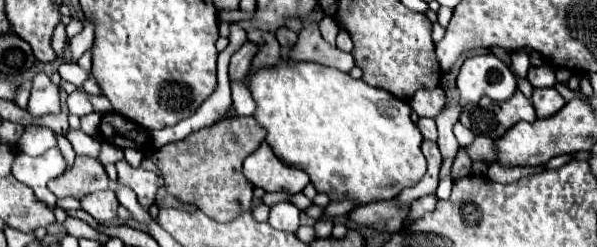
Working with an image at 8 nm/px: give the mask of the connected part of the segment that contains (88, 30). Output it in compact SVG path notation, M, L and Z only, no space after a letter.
M84 17L84 31L70 39L72 59L76 61L78 57L82 57L82 53L88 51L92 47L92 43L94 43L94 25L88 21L88 17Z

